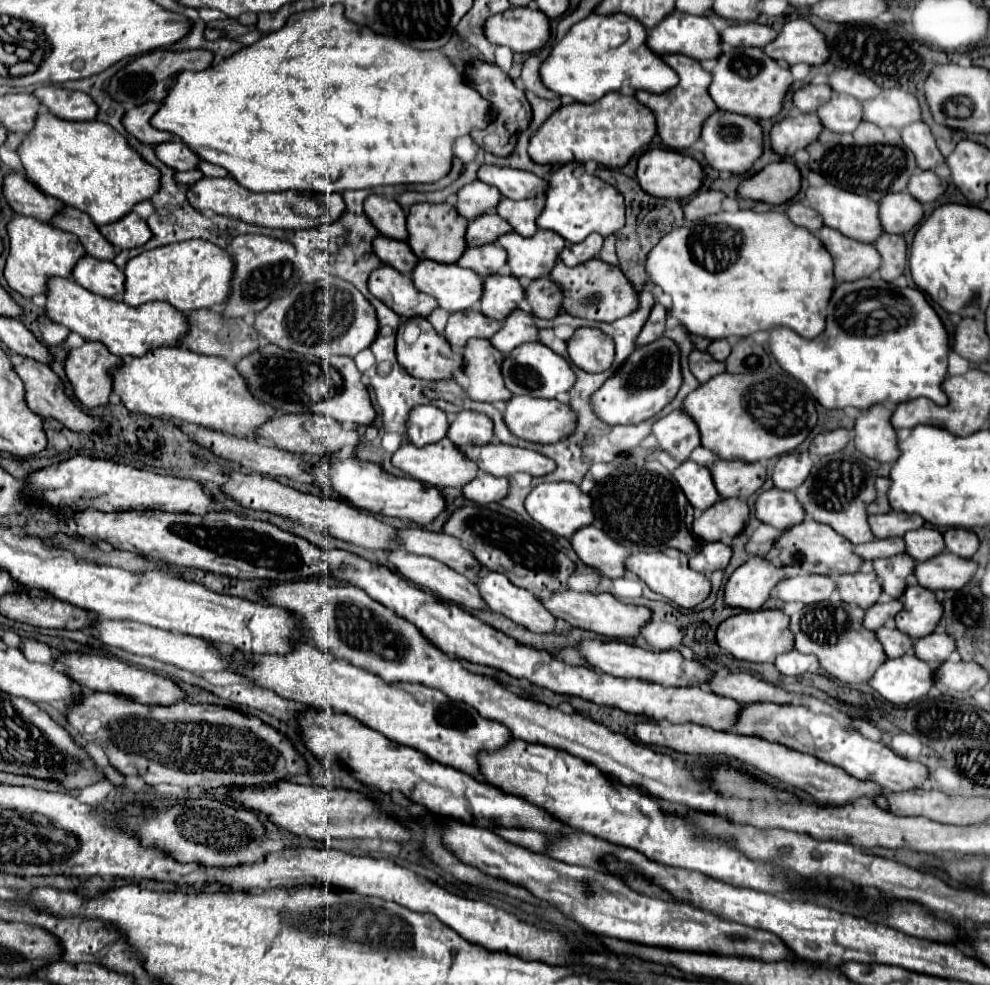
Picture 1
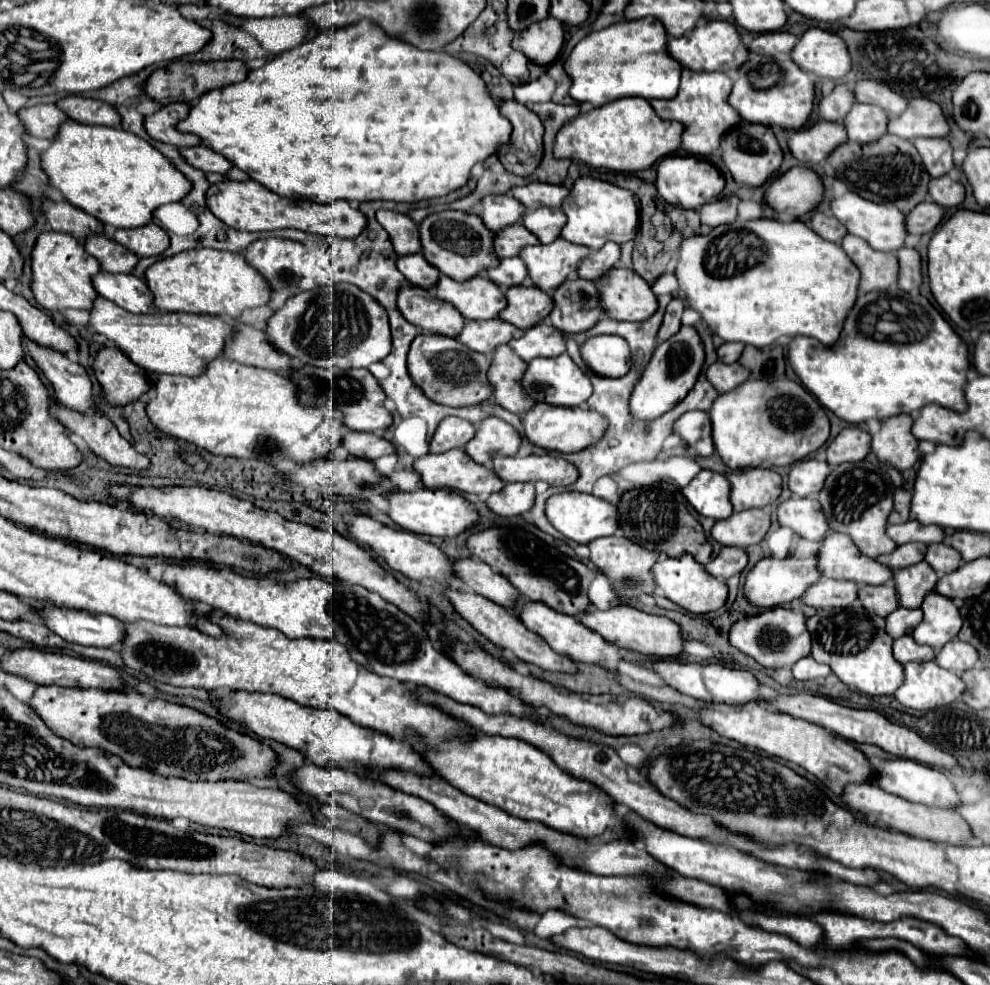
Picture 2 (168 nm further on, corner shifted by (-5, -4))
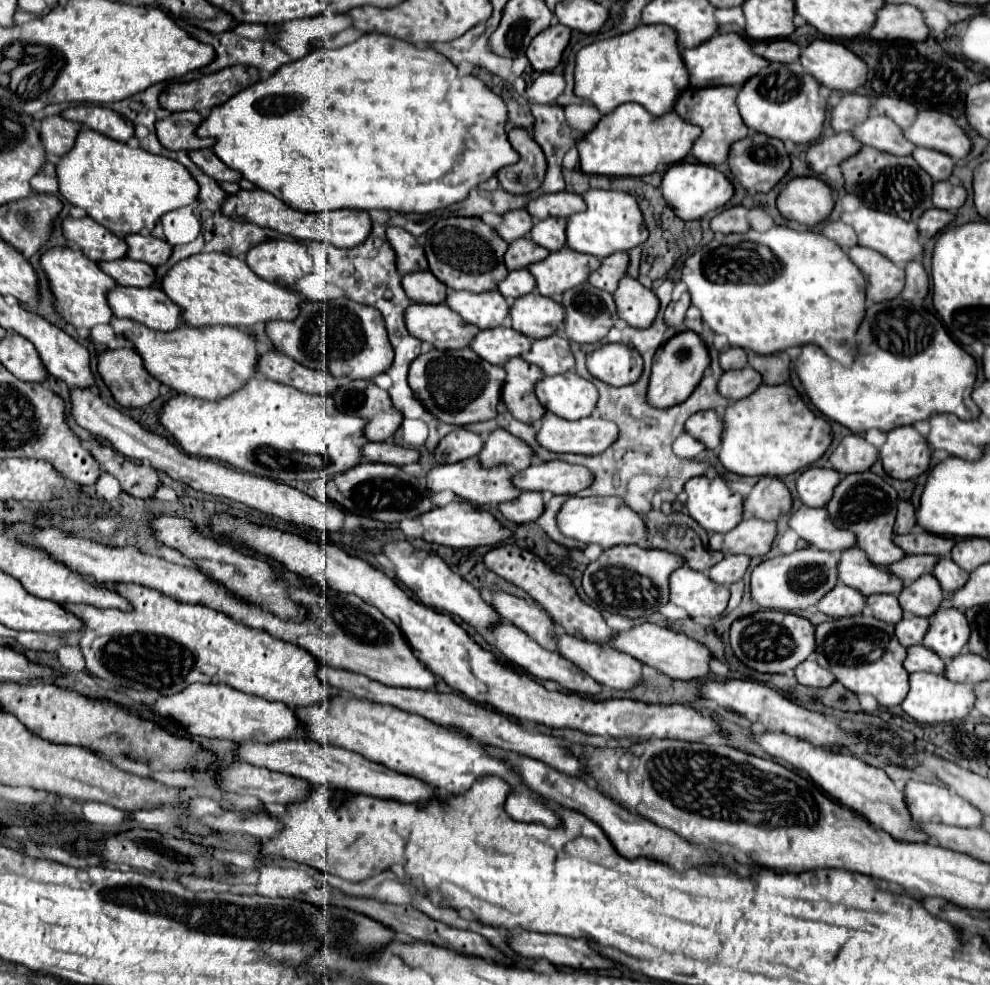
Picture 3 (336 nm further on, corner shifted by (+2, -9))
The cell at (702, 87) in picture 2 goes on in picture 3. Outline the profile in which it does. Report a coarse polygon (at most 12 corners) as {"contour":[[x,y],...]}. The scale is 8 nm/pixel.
{"contour":[[686,87],[672,111],[702,129],[692,153],[724,163],[750,133],[734,87]]}

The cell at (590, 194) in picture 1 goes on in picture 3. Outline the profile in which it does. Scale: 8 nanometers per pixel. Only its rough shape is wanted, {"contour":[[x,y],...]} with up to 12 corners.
{"contour":[[590,189],[566,245],[594,257],[648,239],[632,195]]}

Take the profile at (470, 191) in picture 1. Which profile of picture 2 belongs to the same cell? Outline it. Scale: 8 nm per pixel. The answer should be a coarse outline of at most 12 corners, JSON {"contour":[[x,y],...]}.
{"contour":[[511,194],[485,196],[481,218],[493,232],[517,224],[525,206]]}

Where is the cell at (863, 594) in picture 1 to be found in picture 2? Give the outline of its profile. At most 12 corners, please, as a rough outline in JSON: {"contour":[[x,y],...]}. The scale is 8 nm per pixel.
{"contour":[[891,584],[859,586],[865,610],[887,616],[897,610],[897,590]]}

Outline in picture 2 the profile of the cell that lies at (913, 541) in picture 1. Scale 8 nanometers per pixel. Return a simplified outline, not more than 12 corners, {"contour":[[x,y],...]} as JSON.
{"contour":[[931,544],[925,560],[943,576],[963,564],[947,544]]}

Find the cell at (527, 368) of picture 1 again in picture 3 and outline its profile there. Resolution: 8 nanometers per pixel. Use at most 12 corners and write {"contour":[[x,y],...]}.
{"contour":[[574,371],[542,377],[534,393],[564,419],[588,417],[596,387]]}

